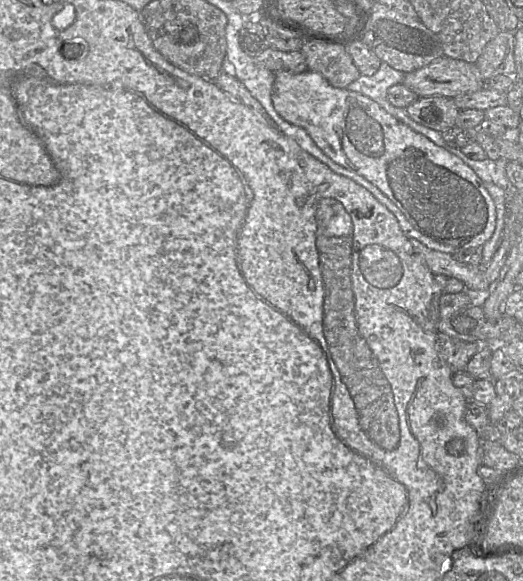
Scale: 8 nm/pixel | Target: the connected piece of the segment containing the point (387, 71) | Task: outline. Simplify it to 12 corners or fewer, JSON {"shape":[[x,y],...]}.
{"shape":[[382,62],[372,76],[360,75],[346,89],[361,93],[439,147],[451,147],[442,133],[413,121],[393,106],[388,89],[405,73]]}

